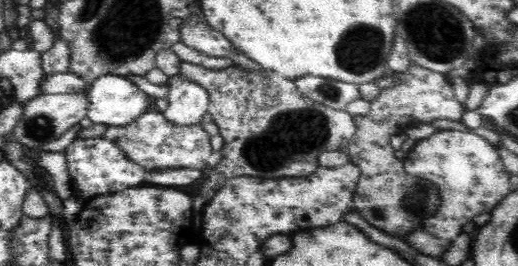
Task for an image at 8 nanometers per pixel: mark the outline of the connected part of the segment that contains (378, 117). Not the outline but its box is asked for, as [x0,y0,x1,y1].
[344,62,467,240]

